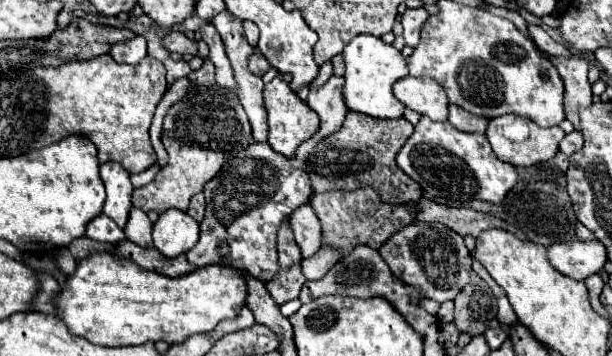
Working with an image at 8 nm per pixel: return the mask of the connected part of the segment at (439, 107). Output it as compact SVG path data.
M417 77L399 79L393 85L393 93L405 107L417 111L419 115L427 115L433 121L447 119L449 99L443 87L433 79L417 79Z

